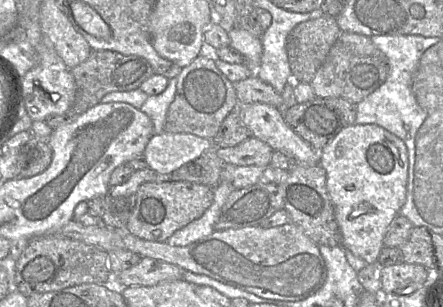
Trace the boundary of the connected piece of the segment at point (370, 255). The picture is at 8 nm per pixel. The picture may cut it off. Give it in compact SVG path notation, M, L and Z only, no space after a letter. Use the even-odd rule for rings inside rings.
M356 123L342 129L319 152L319 164L326 172L327 192L342 236L340 246L367 264L376 264L387 230L406 202L409 156L405 143L381 126Z

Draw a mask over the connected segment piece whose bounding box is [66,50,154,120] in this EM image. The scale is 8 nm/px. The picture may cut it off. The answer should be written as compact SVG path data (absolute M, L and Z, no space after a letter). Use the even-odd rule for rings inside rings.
M111 50L92 51L84 62L70 70L75 81L76 92L74 103L66 115L68 120L97 105L110 92L125 92L140 88L141 84L154 74L152 66L146 59Z

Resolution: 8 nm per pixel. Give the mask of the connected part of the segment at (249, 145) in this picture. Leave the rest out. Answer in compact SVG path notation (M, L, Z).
M249 136L240 144L218 149L219 158L236 166L266 166L271 163L272 148L260 139Z

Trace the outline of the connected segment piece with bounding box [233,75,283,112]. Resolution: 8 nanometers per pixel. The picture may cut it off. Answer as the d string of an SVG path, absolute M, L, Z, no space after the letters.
M258 76L251 77L233 83L237 99L240 104L265 103L273 105L283 112L282 94L262 81Z

